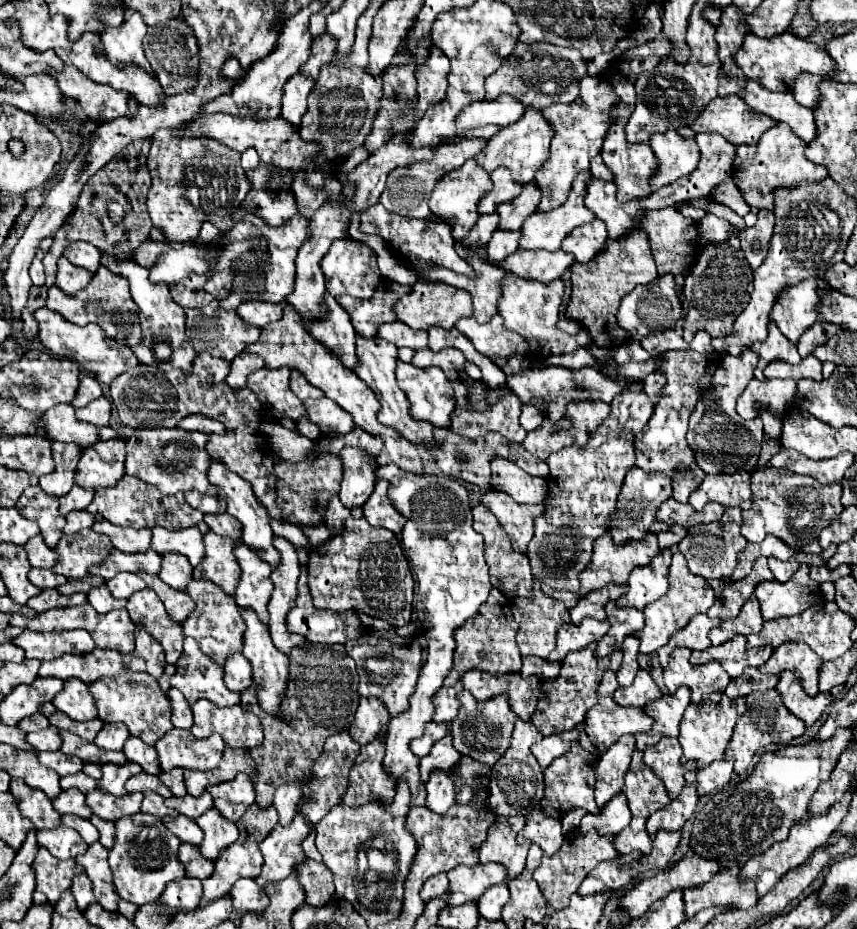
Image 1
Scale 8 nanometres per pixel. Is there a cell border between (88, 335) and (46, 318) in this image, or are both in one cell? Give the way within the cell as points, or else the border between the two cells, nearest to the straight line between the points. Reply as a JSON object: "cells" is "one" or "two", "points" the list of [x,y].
{"cells":"one","points":[[66,330]]}

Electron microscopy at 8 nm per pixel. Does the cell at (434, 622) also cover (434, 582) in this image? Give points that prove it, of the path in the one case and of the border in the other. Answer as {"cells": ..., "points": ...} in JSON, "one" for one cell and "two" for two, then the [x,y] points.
{"cells":"one","points":[[440,602]]}

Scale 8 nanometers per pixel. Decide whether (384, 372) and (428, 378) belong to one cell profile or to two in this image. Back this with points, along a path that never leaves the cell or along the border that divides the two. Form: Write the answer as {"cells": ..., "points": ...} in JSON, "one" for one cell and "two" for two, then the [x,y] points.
{"cells":"two","points":[[397,359],[396,379],[400,389],[406,394],[411,414],[414,416],[414,419],[427,421],[435,428]]}

